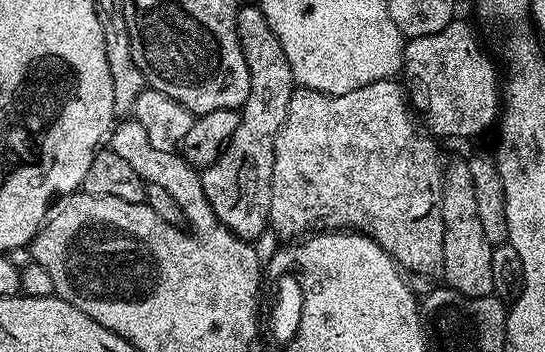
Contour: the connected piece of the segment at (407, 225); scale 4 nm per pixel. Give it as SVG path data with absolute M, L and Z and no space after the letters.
M394 78L372 82L360 90L352 90L352 94L339 96L329 96L311 88L295 90L288 102L284 126L274 143L269 222L272 232L274 228L278 236L297 238L323 230L360 232L371 236L407 273L441 277L444 270L444 160L438 157L435 137L421 136L410 112L407 93Z

